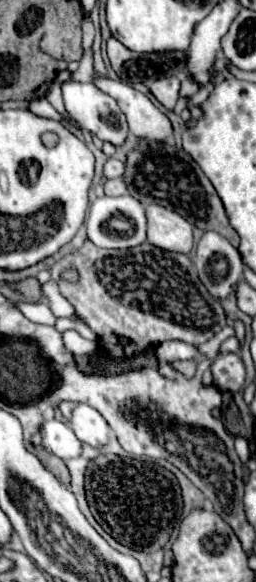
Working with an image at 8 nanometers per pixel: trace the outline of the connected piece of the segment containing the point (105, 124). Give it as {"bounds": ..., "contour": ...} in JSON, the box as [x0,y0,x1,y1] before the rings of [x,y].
{"bounds":[59,73,129,147],"contour":[[[67,73],[59,75],[59,83],[61,83],[61,91],[63,91],[63,101],[65,101],[65,109],[67,113],[79,121],[79,125],[87,131],[91,131],[93,135],[97,135],[101,141],[109,141],[115,147],[123,145],[129,133],[127,127],[127,119],[123,115],[123,111],[119,109],[117,101],[113,97],[109,97],[107,93],[103,93],[101,89],[97,89],[93,83],[77,83],[71,81]]]}

